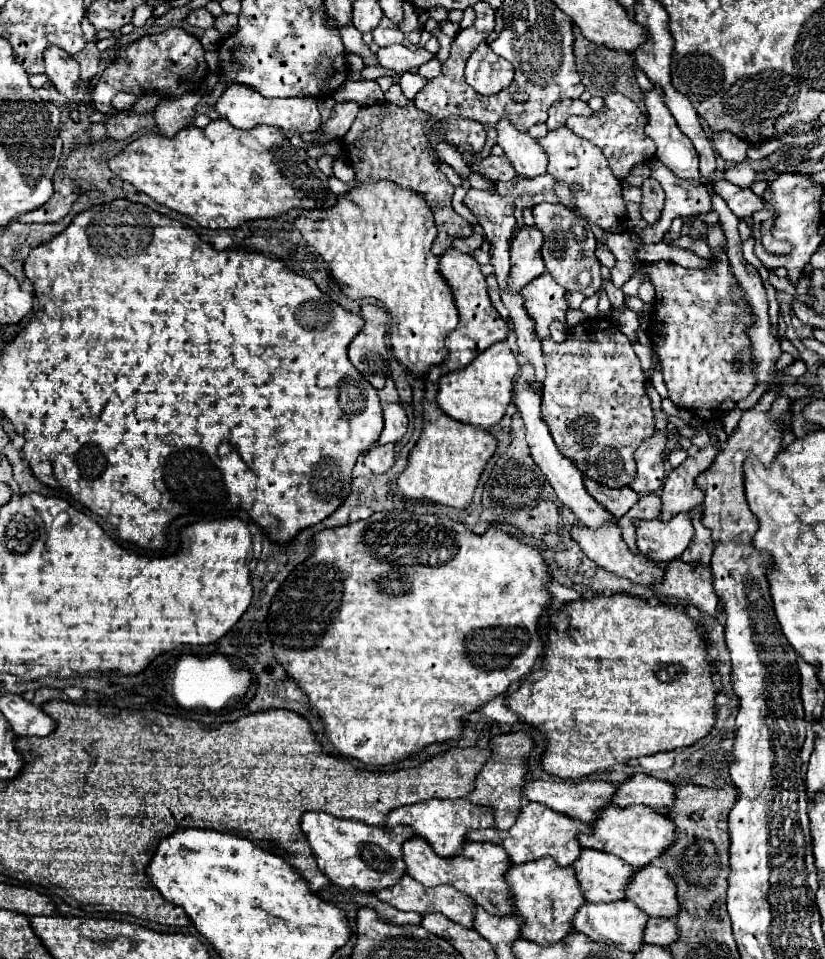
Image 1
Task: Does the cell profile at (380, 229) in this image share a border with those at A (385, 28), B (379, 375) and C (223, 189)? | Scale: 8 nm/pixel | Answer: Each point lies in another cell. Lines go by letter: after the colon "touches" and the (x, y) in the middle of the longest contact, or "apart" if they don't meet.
A: apart
B: touches (389, 323)
C: touches (319, 207)

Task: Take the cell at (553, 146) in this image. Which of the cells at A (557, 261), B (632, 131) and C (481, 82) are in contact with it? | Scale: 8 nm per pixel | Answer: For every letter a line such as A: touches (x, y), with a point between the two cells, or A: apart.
A: touches (578, 215)
B: touches (597, 147)
C: apart

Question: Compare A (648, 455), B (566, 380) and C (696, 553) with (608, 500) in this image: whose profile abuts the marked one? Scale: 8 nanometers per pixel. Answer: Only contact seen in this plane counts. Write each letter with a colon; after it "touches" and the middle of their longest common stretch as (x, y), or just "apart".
A: touches (634, 491)
B: touches (604, 483)
C: apart

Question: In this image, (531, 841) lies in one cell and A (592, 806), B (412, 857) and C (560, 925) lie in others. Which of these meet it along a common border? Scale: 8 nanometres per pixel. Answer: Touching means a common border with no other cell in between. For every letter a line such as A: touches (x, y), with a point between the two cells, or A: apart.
A: touches (558, 811)
B: touches (494, 844)
C: touches (541, 858)

